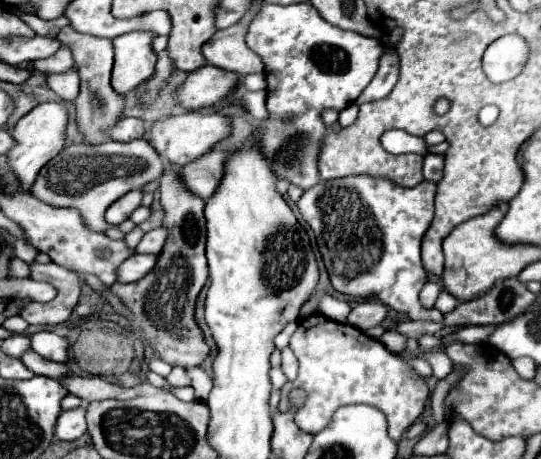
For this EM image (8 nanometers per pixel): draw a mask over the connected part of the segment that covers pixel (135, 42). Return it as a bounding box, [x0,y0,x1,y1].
[112,31,156,95]

